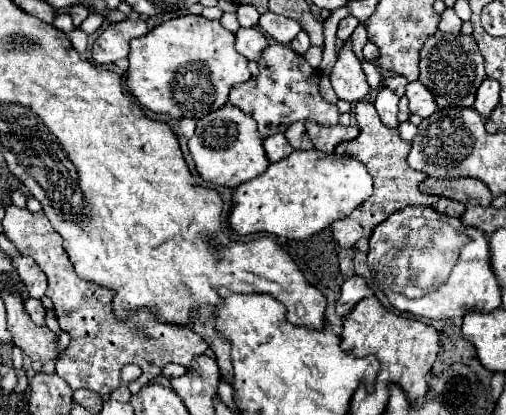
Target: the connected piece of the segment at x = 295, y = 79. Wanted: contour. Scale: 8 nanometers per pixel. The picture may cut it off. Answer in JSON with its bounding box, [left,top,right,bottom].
[231,44,339,138]

